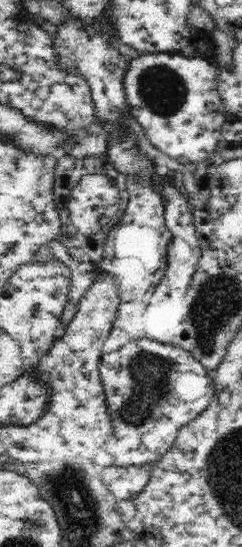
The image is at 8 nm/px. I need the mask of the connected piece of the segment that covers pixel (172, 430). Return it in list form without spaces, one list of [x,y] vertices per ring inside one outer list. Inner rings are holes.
[[[145,338],[125,345],[119,351],[119,355],[120,358],[116,364],[100,361],[98,366],[104,395],[113,417],[114,430],[105,448],[86,456],[93,469],[109,465],[138,466],[157,461],[171,449],[183,426],[192,422],[210,406],[217,390],[211,372],[184,348]]]

